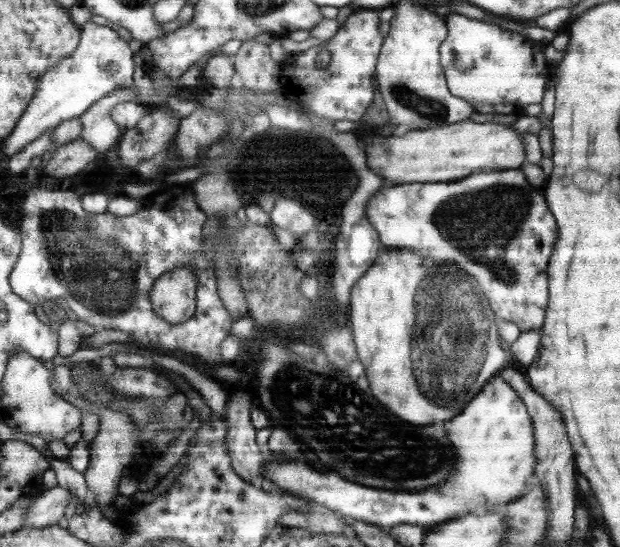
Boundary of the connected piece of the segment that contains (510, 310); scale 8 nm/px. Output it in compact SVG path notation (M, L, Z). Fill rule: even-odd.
M521 168L479 171L461 182L383 186L366 204L368 223L375 228L382 246L411 250L429 260L435 258L439 262L457 264L465 274L477 280L500 321L515 323L521 332L543 328L550 297L548 262L556 250L560 228L543 189L533 187Z

